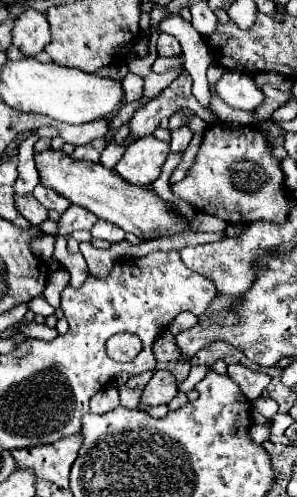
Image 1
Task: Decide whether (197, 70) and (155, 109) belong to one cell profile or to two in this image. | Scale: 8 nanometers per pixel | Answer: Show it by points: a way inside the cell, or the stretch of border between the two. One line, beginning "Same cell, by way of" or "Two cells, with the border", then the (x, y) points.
Two cells, with the border (185, 73), (192, 77), (192, 92), (195, 99), (203, 107), (206, 107), (208, 112), (212, 113), (213, 119)

